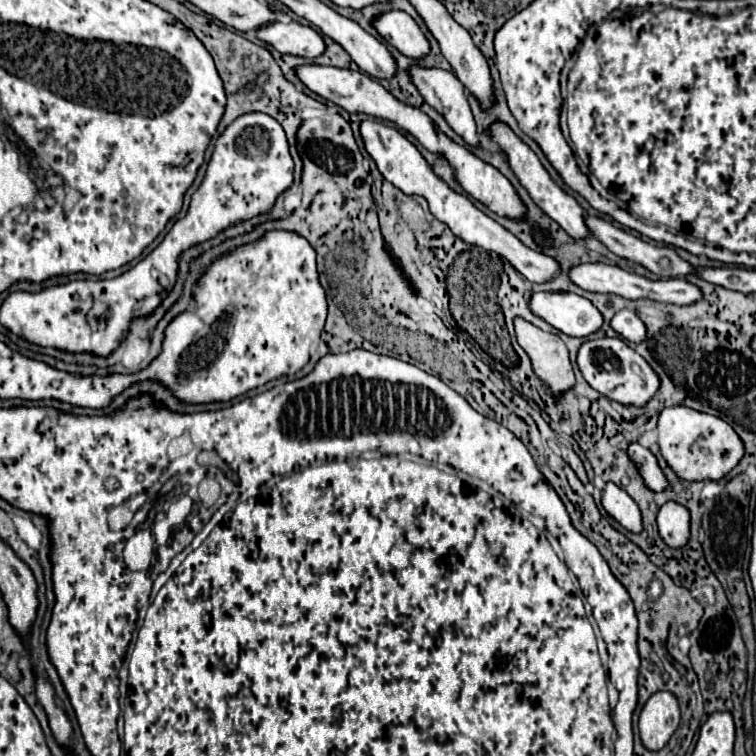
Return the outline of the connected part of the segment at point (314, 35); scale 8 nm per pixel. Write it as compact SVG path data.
M277 21L275 25L267 25L267 29L259 29L257 37L267 45L275 47L279 53L287 53L287 55L315 59L325 53L323 37L313 27L299 23Z

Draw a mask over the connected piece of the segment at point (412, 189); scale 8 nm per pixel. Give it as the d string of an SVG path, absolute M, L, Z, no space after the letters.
M375 119L361 121L359 129L361 129L365 149L377 163L379 173L389 183L393 183L397 189L401 189L405 195L425 197L429 201L431 213L441 223L445 223L453 231L453 235L457 235L461 241L465 241L469 245L477 245L477 247L483 247L485 251L497 253L499 257L507 259L519 273L523 273L533 283L543 283L543 281L549 281L551 277L555 277L555 273L559 271L559 265L555 259L525 247L515 235L511 235L507 229L503 229L495 219L491 219L489 215L479 211L469 197L455 193L439 175L433 173L431 165L423 159L423 155L417 151L417 147L405 135L401 135L397 129L385 125L381 121L375 121Z

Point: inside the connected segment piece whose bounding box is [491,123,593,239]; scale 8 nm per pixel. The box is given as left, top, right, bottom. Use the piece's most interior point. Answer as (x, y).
(560, 206)

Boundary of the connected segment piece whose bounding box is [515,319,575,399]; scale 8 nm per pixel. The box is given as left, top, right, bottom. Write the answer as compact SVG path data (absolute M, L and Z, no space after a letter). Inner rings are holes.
M515 319L515 333L517 343L525 349L533 363L535 375L545 383L547 393L553 399L559 399L559 395L575 387L567 347L557 335L545 333L523 319Z

